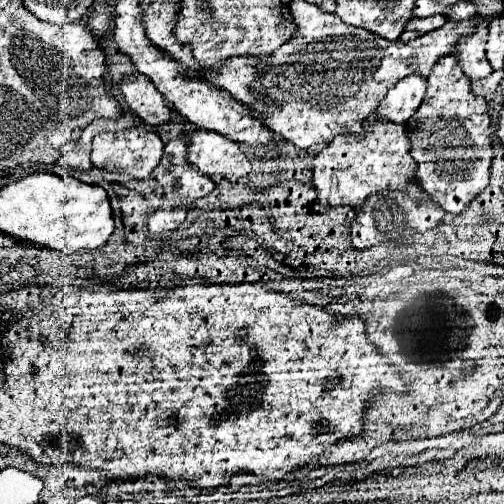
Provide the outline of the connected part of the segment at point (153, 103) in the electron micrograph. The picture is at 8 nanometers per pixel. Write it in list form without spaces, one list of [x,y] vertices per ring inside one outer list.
[[[128,76],[126,80],[122,80],[120,90],[126,96],[126,104],[144,124],[160,126],[170,122],[170,108],[164,104],[164,96],[156,90],[152,82],[148,82],[146,76]]]

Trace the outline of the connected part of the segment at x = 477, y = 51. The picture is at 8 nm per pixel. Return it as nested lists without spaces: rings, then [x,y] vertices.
[[[480,22],[474,36],[460,38],[460,42],[456,44],[456,58],[458,58],[464,74],[472,80],[486,78],[488,74],[494,72],[490,62],[486,60],[486,52],[484,52],[486,40],[488,40],[488,26],[484,22]]]

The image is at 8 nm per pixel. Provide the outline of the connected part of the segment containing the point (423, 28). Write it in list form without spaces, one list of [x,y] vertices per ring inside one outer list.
[[[434,14],[434,16],[430,16],[430,18],[422,18],[422,20],[420,20],[420,18],[412,18],[412,20],[406,24],[406,30],[404,30],[404,34],[400,36],[400,40],[402,40],[402,42],[410,42],[410,40],[422,36],[422,34],[428,34],[428,32],[432,32],[432,30],[438,30],[440,26],[444,26],[444,22],[446,22],[446,18],[440,16],[440,14]]]

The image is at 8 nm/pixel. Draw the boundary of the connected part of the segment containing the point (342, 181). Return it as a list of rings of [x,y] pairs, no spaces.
[[[372,116],[364,122],[366,136],[336,136],[336,140],[314,158],[314,186],[322,206],[350,206],[360,208],[366,198],[386,190],[404,192],[408,182],[416,182],[416,162],[410,156],[410,140],[406,128],[384,122]]]

